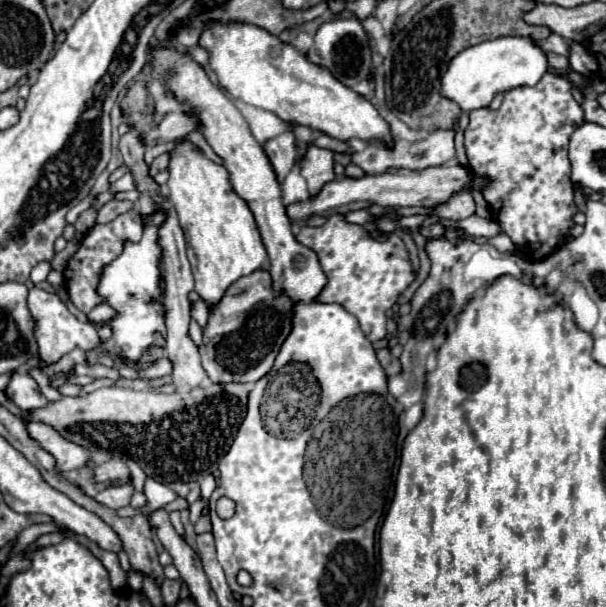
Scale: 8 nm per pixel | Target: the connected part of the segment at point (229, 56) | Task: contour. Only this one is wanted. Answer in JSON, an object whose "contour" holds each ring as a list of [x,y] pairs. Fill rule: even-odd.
{"contour":[[[235,22],[211,24],[201,34],[199,46],[211,54],[211,68],[215,70],[221,86],[225,86],[233,98],[273,112],[285,122],[321,130],[337,140],[361,138],[365,142],[383,140],[391,144],[389,124],[369,100],[337,82],[329,70],[313,66],[291,44],[279,42],[279,38],[267,30]]]}

